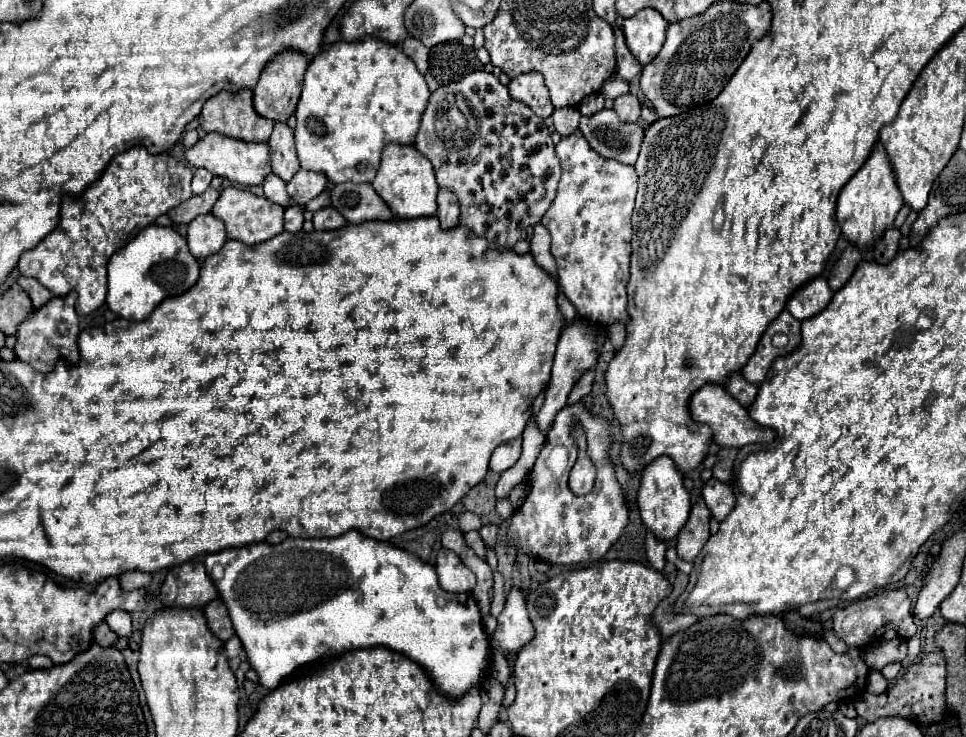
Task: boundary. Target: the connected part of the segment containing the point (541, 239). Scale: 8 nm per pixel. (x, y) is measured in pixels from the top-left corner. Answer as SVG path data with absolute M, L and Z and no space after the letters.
M537 224L535 226L535 232L531 236L531 254L535 256L537 264L541 268L545 268L551 276L557 278L557 268L555 268L555 258L551 256L549 252L549 244L551 244L551 238L547 234L547 228L543 224Z

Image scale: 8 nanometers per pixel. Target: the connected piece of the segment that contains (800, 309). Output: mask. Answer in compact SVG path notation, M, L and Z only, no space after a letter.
M819 276L805 284L793 298L787 302L787 310L797 318L797 320L807 320L825 310L825 306L831 302L829 298L829 284L827 278Z

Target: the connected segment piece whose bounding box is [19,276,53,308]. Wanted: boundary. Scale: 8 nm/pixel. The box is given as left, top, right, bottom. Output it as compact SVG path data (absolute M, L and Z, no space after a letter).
M19 276L19 286L21 286L29 296L31 296L31 300L33 300L33 306L35 306L35 308L45 306L45 304L53 298L53 294L51 294L47 288L43 288L35 278Z

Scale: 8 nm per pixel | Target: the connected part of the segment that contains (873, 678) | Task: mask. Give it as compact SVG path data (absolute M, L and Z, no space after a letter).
M871 672L869 680L867 680L867 692L871 694L885 694L889 688L889 682L885 680L885 676L881 672Z

